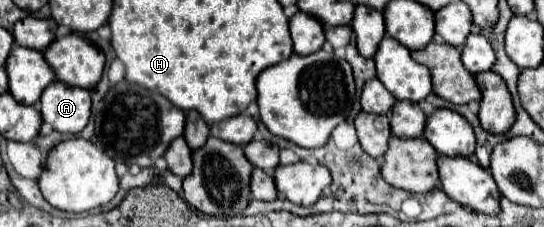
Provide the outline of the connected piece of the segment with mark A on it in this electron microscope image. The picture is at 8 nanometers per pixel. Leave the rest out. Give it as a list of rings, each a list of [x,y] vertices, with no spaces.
[[[54,80],[54,84],[42,92],[40,112],[42,120],[56,132],[78,134],[90,118],[90,92]]]

